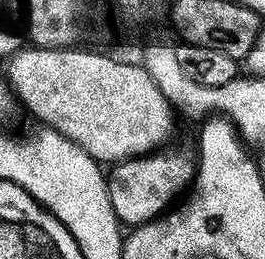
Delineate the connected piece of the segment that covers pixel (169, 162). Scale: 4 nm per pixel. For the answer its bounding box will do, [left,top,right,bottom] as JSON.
[107,150,195,226]

